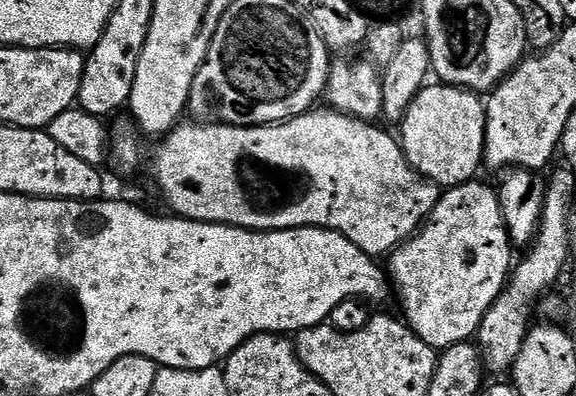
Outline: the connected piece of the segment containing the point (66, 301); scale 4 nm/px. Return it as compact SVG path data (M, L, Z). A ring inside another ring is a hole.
M38 283L36 287L31 287L23 299L19 299L19 312L17 313L17 326L19 335L39 351L39 355L47 355L47 359L71 359L74 355L79 355L85 345L85 333L83 332L83 322L85 313L83 312L83 299L79 299L79 291L75 287L70 287L68 283Z

